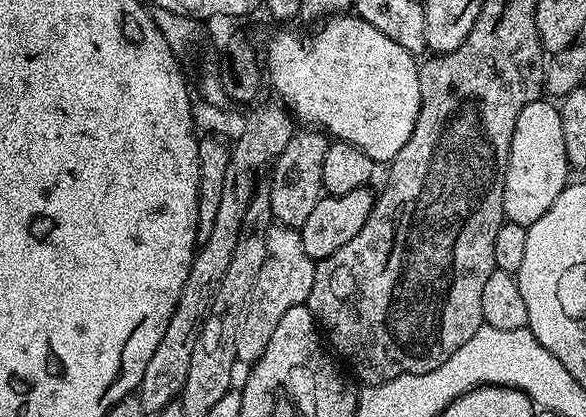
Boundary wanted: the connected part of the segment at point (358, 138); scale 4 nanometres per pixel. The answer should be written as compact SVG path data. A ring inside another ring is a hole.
M355 14L333 16L325 19L317 28L320 29L312 37L299 36L296 32L276 32L273 34L272 41L268 44L268 64L266 60L267 83L268 80L272 83L273 90L280 95L278 97L279 103L287 108L299 123L301 120L301 125L323 130L329 137L345 140L348 144L358 146L358 150L370 154L370 158L377 162L392 161L398 154L398 150L402 150L402 146L406 146L406 142L414 130L414 122L420 113L420 70L417 57L413 53L402 50L402 46L398 46L398 42L390 42L390 38L386 38L386 34L374 30L374 26L370 26L370 22L366 22Z

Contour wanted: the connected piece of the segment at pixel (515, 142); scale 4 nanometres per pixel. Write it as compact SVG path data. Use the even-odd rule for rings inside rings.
M548 98L530 102L530 106L525 106L522 114L518 114L518 122L514 122L514 138L510 138L510 158L502 194L505 221L525 226L538 222L538 218L542 218L542 214L554 206L554 198L558 198L558 194L568 187L568 172L570 165L562 139L559 107Z

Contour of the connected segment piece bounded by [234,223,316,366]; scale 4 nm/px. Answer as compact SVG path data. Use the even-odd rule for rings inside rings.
M279 223L269 228L266 238L266 262L262 262L262 270L254 282L254 290L250 290L244 312L240 316L238 334L234 338L236 359L241 365L255 364L262 350L266 350L278 322L282 322L282 314L286 314L290 306L308 303L310 286L314 286L315 269L316 261L306 254L297 229Z

